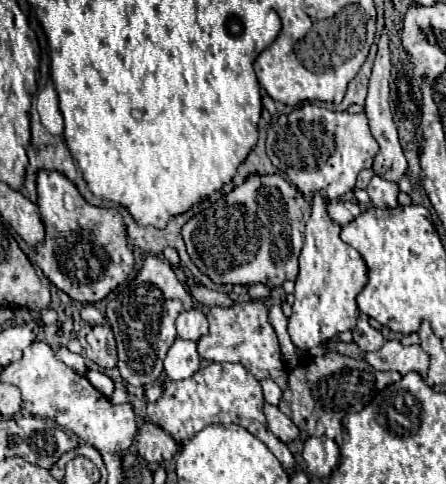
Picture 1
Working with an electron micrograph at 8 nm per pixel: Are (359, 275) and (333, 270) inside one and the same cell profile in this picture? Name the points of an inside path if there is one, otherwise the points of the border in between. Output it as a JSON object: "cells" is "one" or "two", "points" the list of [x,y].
{"cells":"one","points":[[354,282]]}

